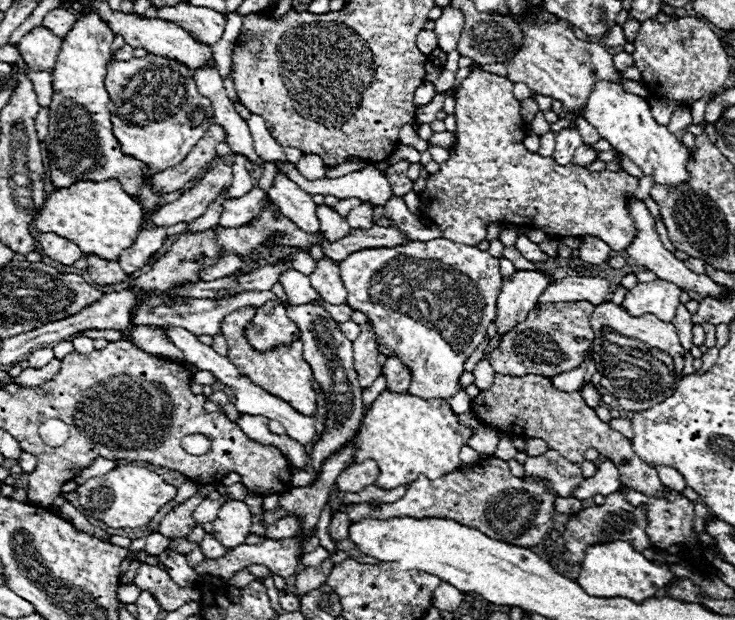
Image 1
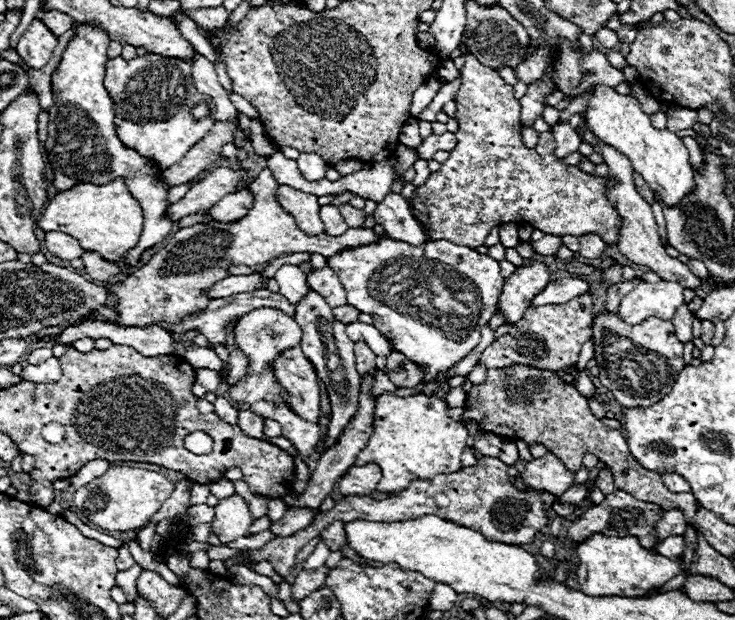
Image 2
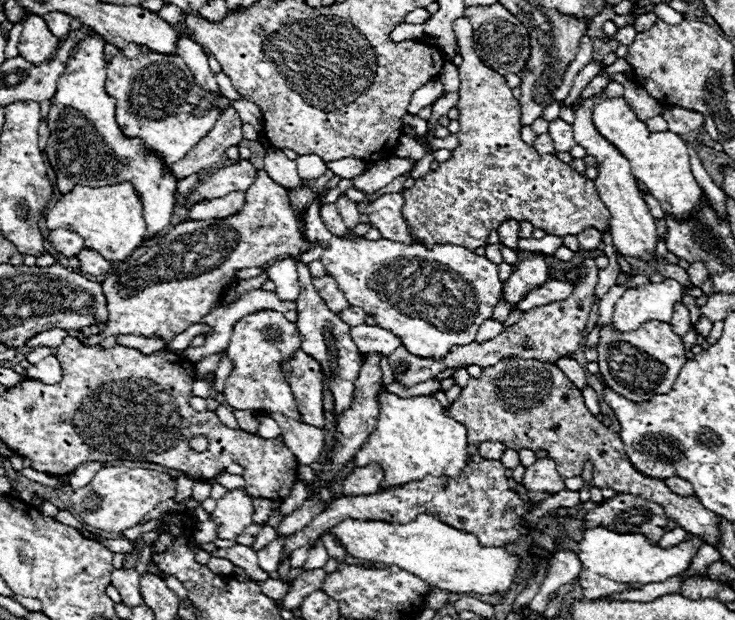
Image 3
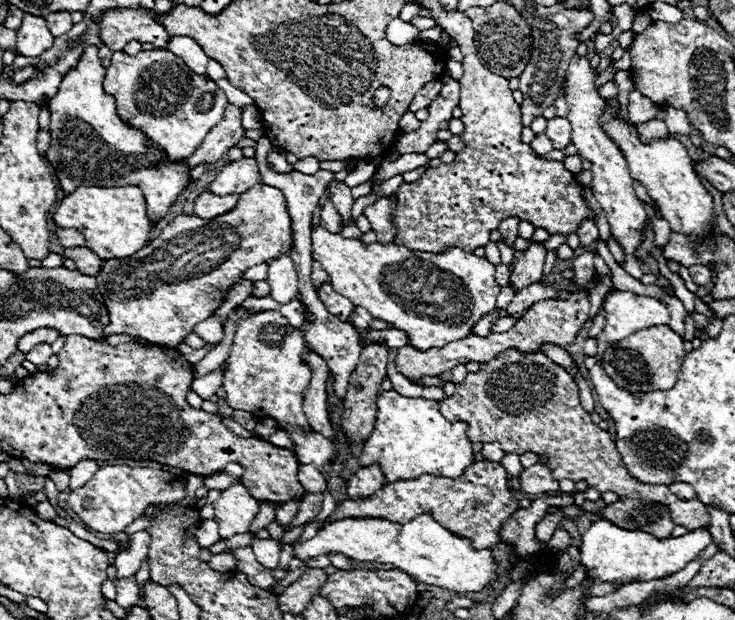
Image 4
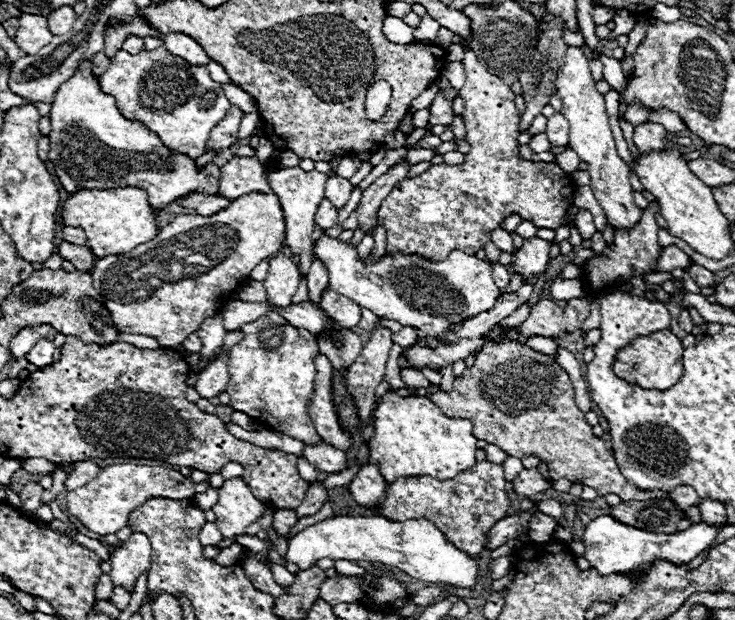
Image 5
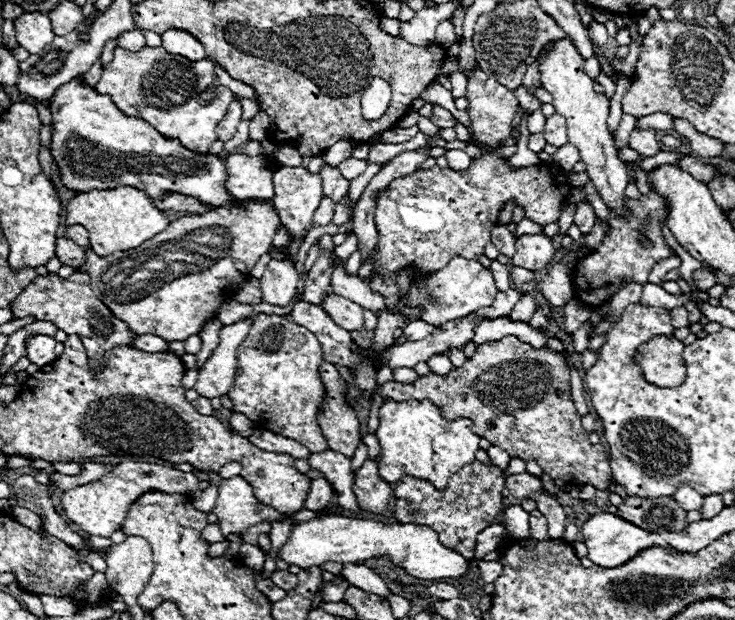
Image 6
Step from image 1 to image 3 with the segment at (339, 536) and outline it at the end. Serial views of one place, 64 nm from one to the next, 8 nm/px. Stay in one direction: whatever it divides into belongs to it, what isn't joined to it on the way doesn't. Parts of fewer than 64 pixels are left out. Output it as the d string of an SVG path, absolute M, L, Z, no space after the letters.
M322 534L322 542L324 542L324 546L326 546L328 556L334 558L338 564L342 564L344 558L346 558L346 550L344 550L342 546L338 546L338 544L328 536L328 534Z

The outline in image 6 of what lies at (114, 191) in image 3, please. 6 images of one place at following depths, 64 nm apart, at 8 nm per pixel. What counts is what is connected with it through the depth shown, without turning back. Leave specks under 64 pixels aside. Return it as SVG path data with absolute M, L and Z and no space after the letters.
M132 186L80 192L64 206L64 210L66 224L82 224L90 232L90 248L98 256L110 256L114 252L138 248L142 242L154 238L158 232L170 226L170 220L150 202L148 194Z

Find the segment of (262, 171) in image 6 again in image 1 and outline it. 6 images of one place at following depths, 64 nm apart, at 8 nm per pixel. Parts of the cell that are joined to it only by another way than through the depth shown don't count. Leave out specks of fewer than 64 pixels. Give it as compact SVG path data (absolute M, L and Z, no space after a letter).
M218 164L218 166L214 166L202 180L198 180L194 188L190 188L188 192L184 192L182 198L178 198L178 200L172 202L172 204L162 206L162 208L152 216L152 222L154 222L156 226L174 226L176 222L192 222L192 220L196 220L198 216L202 216L202 214L206 212L206 208L220 196L220 192L222 192L226 186L230 188L230 184L232 184L232 168L226 166L226 164Z

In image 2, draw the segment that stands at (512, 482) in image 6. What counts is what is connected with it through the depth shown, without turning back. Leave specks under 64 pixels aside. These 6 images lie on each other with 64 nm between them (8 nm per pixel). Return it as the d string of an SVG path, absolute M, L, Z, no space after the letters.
M546 454L542 458L534 458L526 464L522 472L522 480L532 490L544 490L554 496L560 496L564 490L572 486L574 474L564 468L564 464L554 456Z

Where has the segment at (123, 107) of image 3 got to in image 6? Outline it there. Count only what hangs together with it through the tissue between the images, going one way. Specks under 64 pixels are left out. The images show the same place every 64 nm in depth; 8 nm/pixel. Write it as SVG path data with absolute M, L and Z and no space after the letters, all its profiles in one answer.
M144 46L138 52L124 48L114 50L114 60L104 68L96 90L108 94L124 116L146 120L166 138L178 138L188 150L206 154L212 142L218 140L216 126L226 116L234 94L220 84L214 74L214 62L190 62L180 54L168 54L162 46Z

